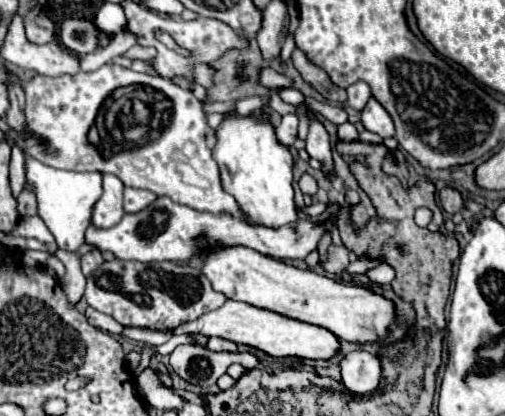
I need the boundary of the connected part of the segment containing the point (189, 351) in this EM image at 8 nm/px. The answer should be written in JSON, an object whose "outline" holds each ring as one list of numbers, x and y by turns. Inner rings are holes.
{"outline":[[197,344,177,346,169,356,171,368,189,384,209,388,217,382,227,368,237,362,251,370,259,364,257,356,251,352,211,352]]}

